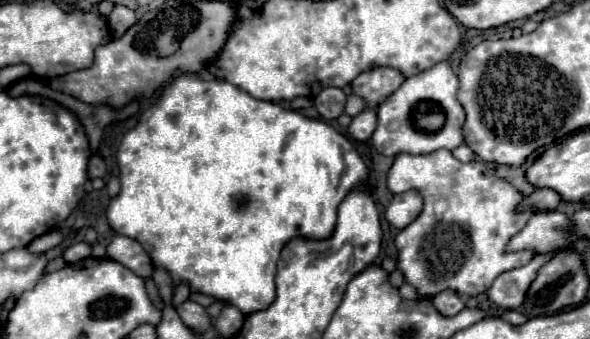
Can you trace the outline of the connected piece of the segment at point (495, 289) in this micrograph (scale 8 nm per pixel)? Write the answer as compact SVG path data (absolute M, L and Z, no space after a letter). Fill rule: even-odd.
M560 249L548 251L548 255L534 255L534 259L528 265L498 275L496 281L492 283L492 287L488 289L490 301L494 301L502 309L518 309L524 301L524 295L526 295L532 279L536 279L540 267L544 263L548 263L558 251Z

